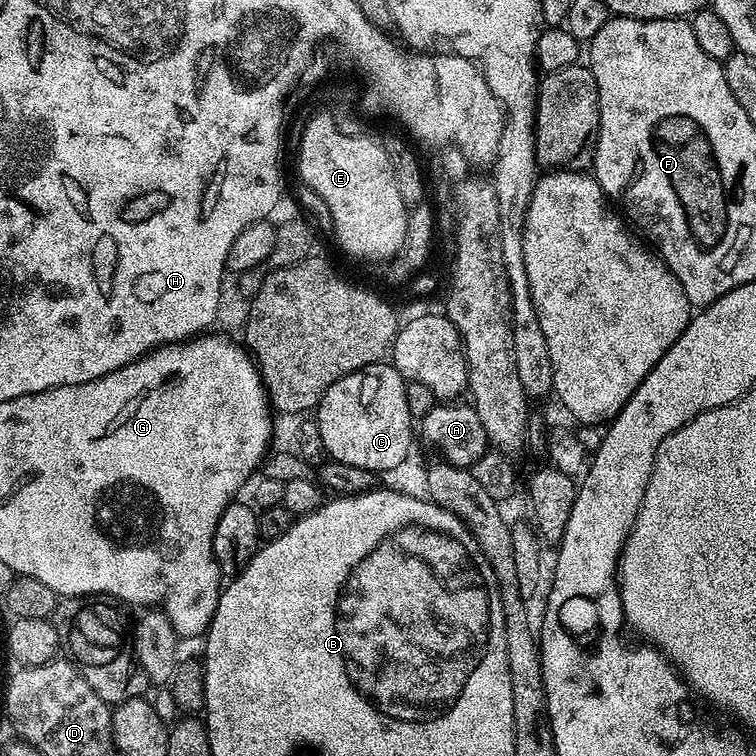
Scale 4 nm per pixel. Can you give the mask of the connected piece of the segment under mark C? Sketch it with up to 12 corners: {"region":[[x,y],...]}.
{"region":[[391,363],[360,368],[314,412],[331,459],[373,474],[408,456],[414,417]]}

